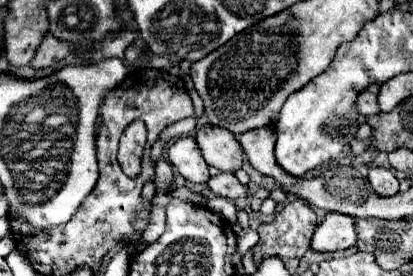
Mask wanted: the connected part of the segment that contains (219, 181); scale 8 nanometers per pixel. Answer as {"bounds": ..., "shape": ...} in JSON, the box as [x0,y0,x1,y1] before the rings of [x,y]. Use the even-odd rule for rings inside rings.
{"bounds":[208,173,248,207],"shape":[[[220,173],[216,177],[212,177],[208,181],[208,187],[212,189],[212,193],[232,199],[238,207],[244,207],[246,197],[248,197],[248,189],[232,175],[232,173]]]}

